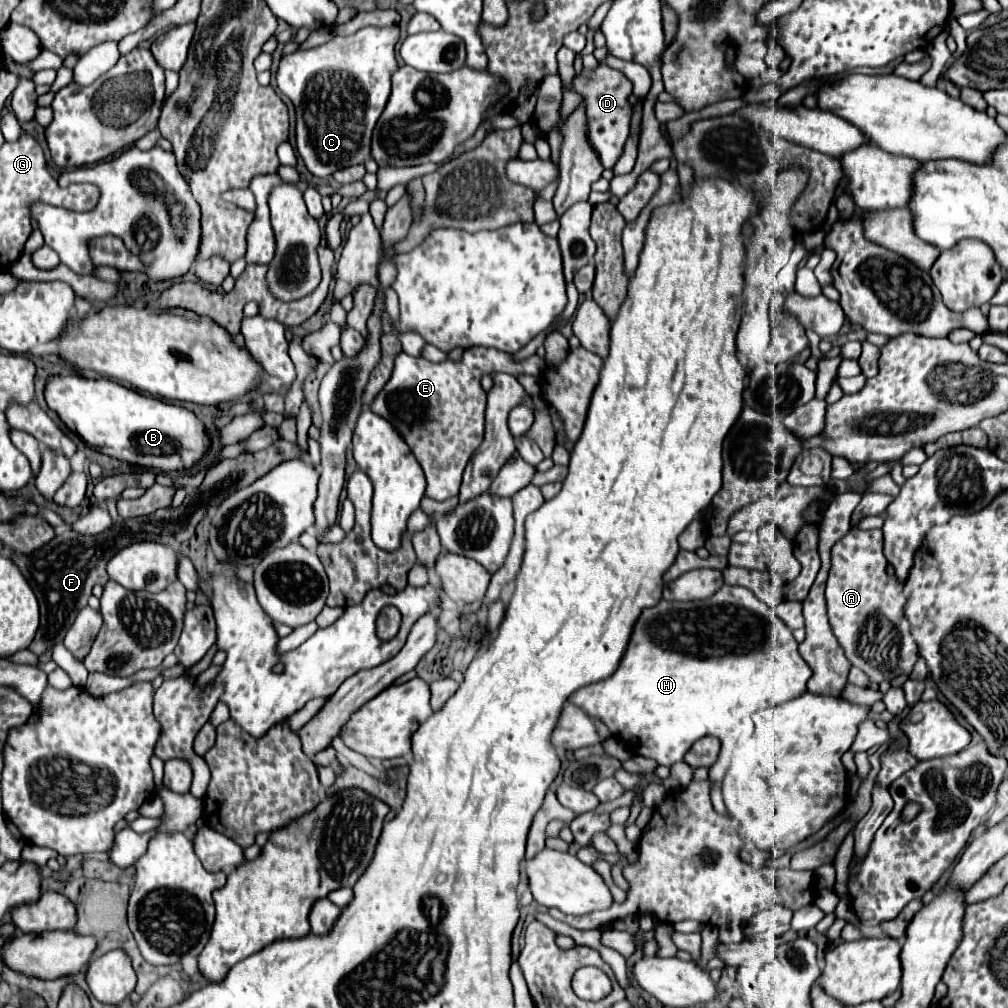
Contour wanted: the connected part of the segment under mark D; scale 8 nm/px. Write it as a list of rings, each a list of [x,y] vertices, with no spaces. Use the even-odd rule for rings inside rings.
[[[600,64],[594,70],[580,70],[572,78],[570,90],[582,96],[582,106],[584,106],[586,124],[588,124],[588,142],[594,148],[594,152],[598,154],[600,164],[604,168],[614,166],[616,160],[620,158],[624,142],[630,134],[630,120],[632,120],[634,108],[628,102],[628,96],[632,94],[632,82],[620,70]]]

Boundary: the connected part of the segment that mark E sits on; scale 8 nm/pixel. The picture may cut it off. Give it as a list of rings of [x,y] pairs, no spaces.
[[[482,346],[468,348],[458,362],[446,358],[438,364],[402,352],[396,356],[392,378],[378,392],[370,404],[370,410],[386,418],[398,430],[398,434],[402,434],[404,442],[410,446],[426,474],[426,496],[442,502],[458,494],[464,466],[484,438],[486,392],[480,386],[480,378],[492,372],[538,376],[544,364],[544,358],[536,354],[524,360],[516,360],[514,354]]]

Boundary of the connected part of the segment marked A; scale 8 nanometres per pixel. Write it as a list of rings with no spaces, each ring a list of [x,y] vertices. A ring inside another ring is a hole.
[[[850,528],[850,532],[840,538],[832,548],[832,568],[826,584],[826,606],[828,618],[838,644],[842,646],[846,658],[852,666],[860,668],[870,682],[892,680],[902,674],[912,674],[914,664],[918,662],[918,646],[904,624],[904,588],[896,576],[886,574],[886,558],[882,554],[882,530],[860,530]]]

